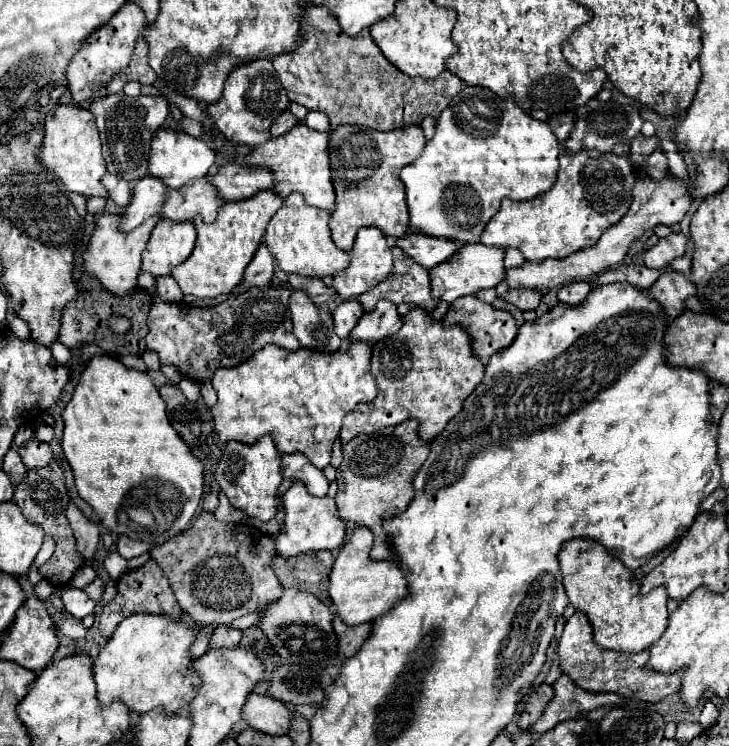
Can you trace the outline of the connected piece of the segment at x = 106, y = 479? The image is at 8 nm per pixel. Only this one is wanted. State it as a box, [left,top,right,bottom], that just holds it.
[61,356,205,544]

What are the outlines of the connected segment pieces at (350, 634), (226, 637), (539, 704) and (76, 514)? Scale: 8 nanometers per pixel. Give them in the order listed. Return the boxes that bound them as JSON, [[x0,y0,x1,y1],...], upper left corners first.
[[333,616,371,658],[211,624,243,648],[519,684,553,730],[67,504,99,558]]

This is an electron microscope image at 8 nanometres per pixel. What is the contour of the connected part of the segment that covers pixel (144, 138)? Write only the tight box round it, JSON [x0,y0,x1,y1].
[89,94,169,182]

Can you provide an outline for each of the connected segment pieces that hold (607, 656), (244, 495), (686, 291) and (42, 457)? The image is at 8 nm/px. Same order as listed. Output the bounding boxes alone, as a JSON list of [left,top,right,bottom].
[[559,612,684,702],[215,434,283,522],[649,270,695,318],[19,438,55,468]]

